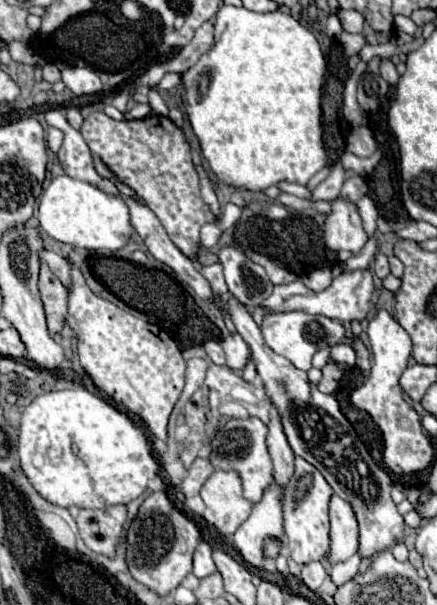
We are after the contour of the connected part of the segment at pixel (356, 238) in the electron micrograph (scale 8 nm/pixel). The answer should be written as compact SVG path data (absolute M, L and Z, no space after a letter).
M344 200L332 202L332 212L324 224L324 242L330 250L346 250L354 256L362 252L364 244L368 242L368 234L362 228L362 220L354 204Z

